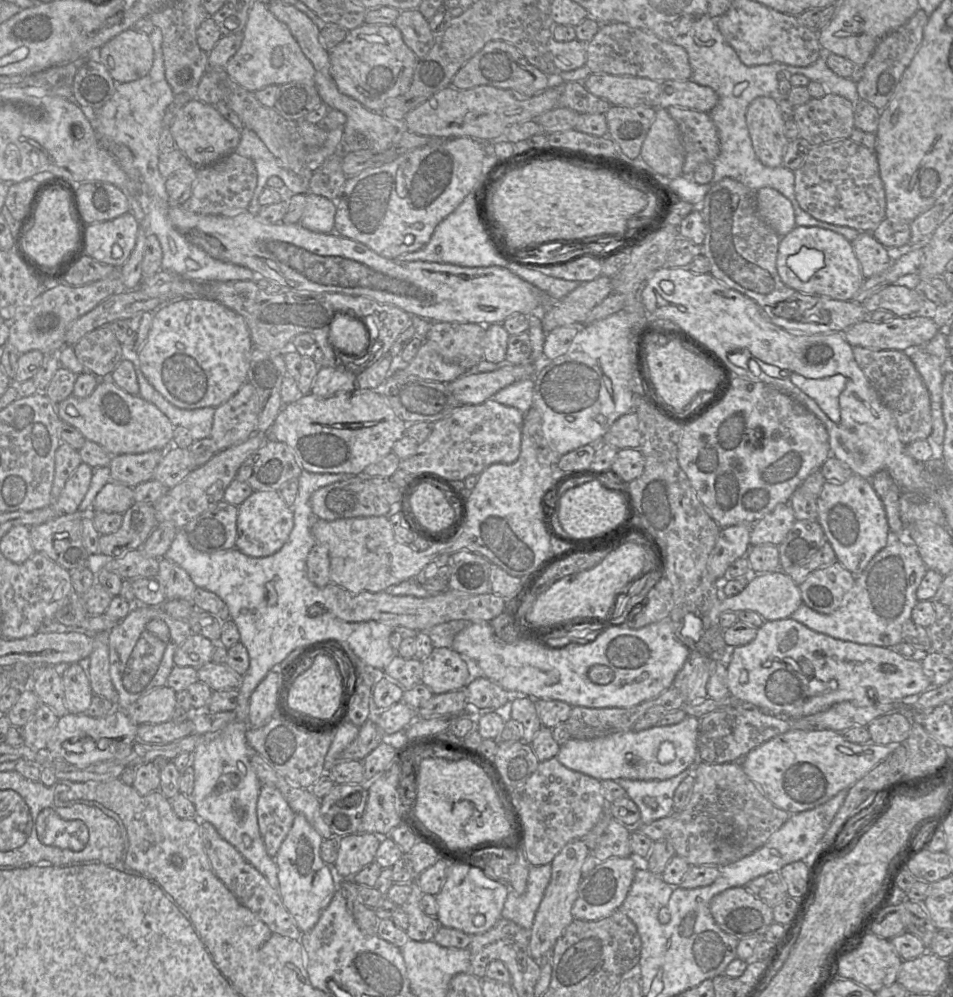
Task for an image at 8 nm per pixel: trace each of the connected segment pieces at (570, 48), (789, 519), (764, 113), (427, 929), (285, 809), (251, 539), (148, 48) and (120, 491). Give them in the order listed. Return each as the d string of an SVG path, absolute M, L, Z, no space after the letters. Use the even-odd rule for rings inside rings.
M551 37L549 50L556 68L561 72L567 72L584 66L587 60L588 43L577 39L558 42Z
M780 503L751 526L750 545L779 545L796 521L790 503Z
M757 97L747 108L746 123L760 162L770 168L782 166L789 140L785 136L785 120L778 100Z
M416 879L411 883L411 893L407 901L399 906L409 917L409 926L406 930L408 937L415 941L431 941L440 923L434 916L426 915L421 909L421 899L424 893L421 891Z
M262 785L257 802L257 817L260 834L271 857L276 857L292 828L295 815L277 788Z
M277 490L254 491L238 507L236 548L250 557L267 557L277 552L287 541L294 526L292 508Z
M130 28L105 43L95 56L116 83L126 83L149 73L154 51L148 34Z
M110 480L96 495L93 510L123 514L134 503L133 488Z

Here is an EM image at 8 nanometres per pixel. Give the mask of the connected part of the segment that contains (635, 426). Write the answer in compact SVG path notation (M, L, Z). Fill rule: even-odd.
M630 411L618 418L601 439L607 444L619 449L638 448L642 442L638 416Z

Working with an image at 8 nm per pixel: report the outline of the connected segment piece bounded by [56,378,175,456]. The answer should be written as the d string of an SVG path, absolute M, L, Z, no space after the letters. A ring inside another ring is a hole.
M110 378L99 379L99 384L86 398L69 396L56 405L56 410L63 422L77 428L86 440L99 444L111 456L167 450L173 445L175 427L167 416L140 395L134 396L119 388ZM67 406L73 406L77 415L69 415Z

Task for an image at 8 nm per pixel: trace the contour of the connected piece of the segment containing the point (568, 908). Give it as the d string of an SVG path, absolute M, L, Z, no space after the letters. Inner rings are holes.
M573 840L566 844L551 862L551 880L545 890L530 930L529 952L537 961L549 960L556 941L574 920L572 907L578 897L578 887L583 878L582 865L589 854L590 849L584 840Z

